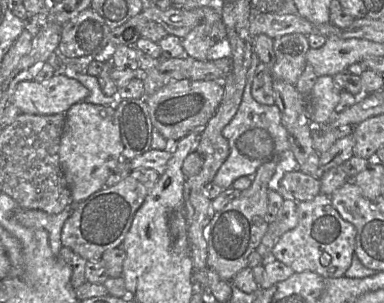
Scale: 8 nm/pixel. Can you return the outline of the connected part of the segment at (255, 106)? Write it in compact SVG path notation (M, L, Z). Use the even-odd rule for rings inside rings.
M252 53L251 65L247 74L242 101L233 119L224 127L222 134L227 139L230 153L217 171L213 183L227 190L233 182L242 176L254 177L262 165L279 161L288 156L290 143L286 128L282 124L281 112L275 104L264 105L258 103L251 94L252 81L260 64L259 58Z

